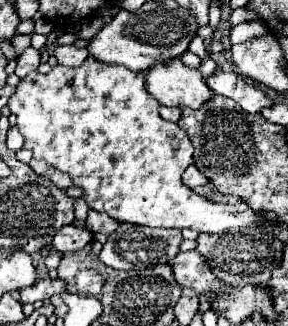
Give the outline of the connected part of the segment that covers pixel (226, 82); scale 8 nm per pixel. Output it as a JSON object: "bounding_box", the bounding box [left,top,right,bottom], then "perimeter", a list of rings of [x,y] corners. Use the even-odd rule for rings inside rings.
{"bounding_box":[206,70,272,112],"perimeter":[[[216,70],[214,76],[206,78],[206,84],[214,94],[232,98],[246,112],[260,112],[264,106],[272,106],[272,102],[266,98],[266,94],[258,86],[248,84],[236,72]]]}

